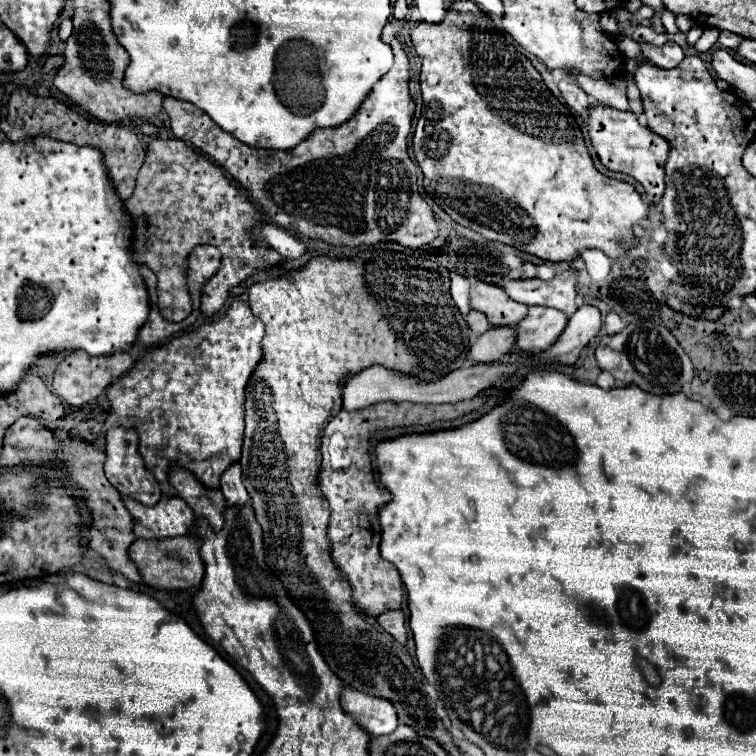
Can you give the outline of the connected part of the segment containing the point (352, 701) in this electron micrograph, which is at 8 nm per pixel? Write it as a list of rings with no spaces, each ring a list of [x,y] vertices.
[[[343,690],[341,706],[345,712],[353,714],[355,720],[373,736],[389,734],[399,726],[395,706],[379,696],[369,696],[359,690]]]

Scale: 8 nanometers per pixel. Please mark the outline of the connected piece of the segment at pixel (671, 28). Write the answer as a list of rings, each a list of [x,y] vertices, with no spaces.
[[[665,6],[659,10],[661,12],[661,22],[667,32],[667,34],[675,34],[677,32],[677,26],[675,26],[675,14],[671,10],[667,10]]]

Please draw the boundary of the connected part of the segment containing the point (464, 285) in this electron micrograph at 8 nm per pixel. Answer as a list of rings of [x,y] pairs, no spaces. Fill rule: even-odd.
[[[453,274],[451,276],[451,296],[459,308],[459,312],[467,314],[469,312],[469,280],[463,274]]]

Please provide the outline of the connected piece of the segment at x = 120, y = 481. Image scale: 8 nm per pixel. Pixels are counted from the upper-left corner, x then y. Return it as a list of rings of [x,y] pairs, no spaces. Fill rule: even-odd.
[[[109,428],[107,430],[107,444],[105,444],[105,450],[107,450],[105,476],[121,492],[121,496],[131,496],[133,500],[139,500],[147,506],[153,506],[161,498],[161,486],[159,486],[159,482],[155,482],[155,478],[145,468],[143,456],[139,456],[137,446],[139,446],[139,438],[135,436],[135,428]],[[141,480],[149,480],[153,486],[153,492],[145,492],[141,488]]]

